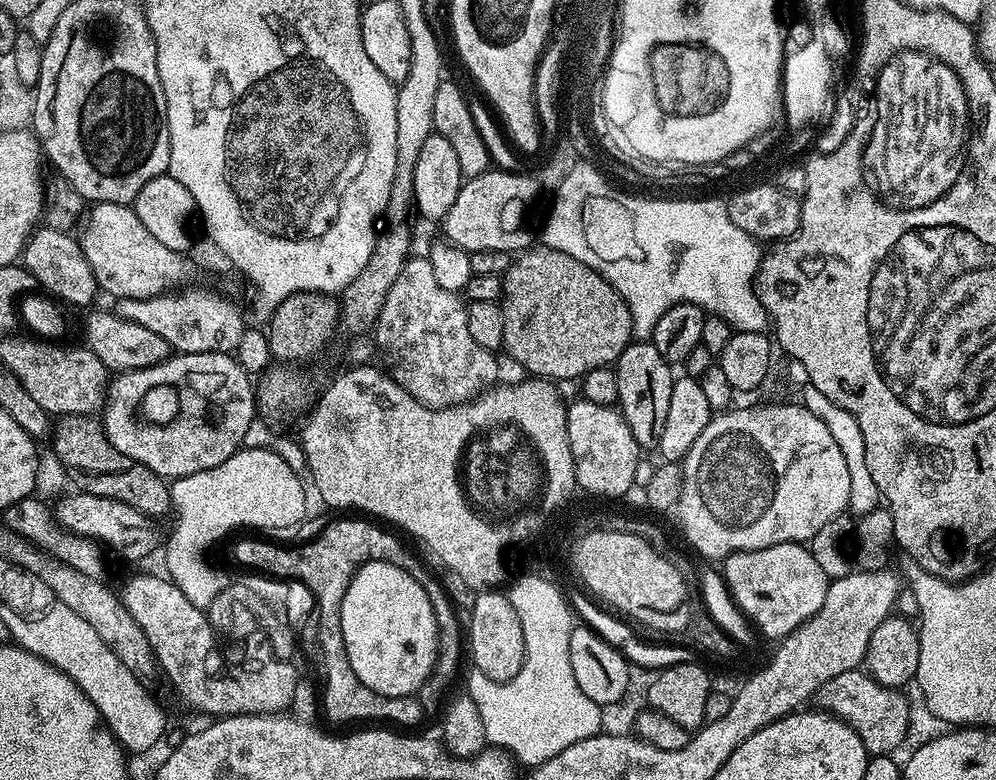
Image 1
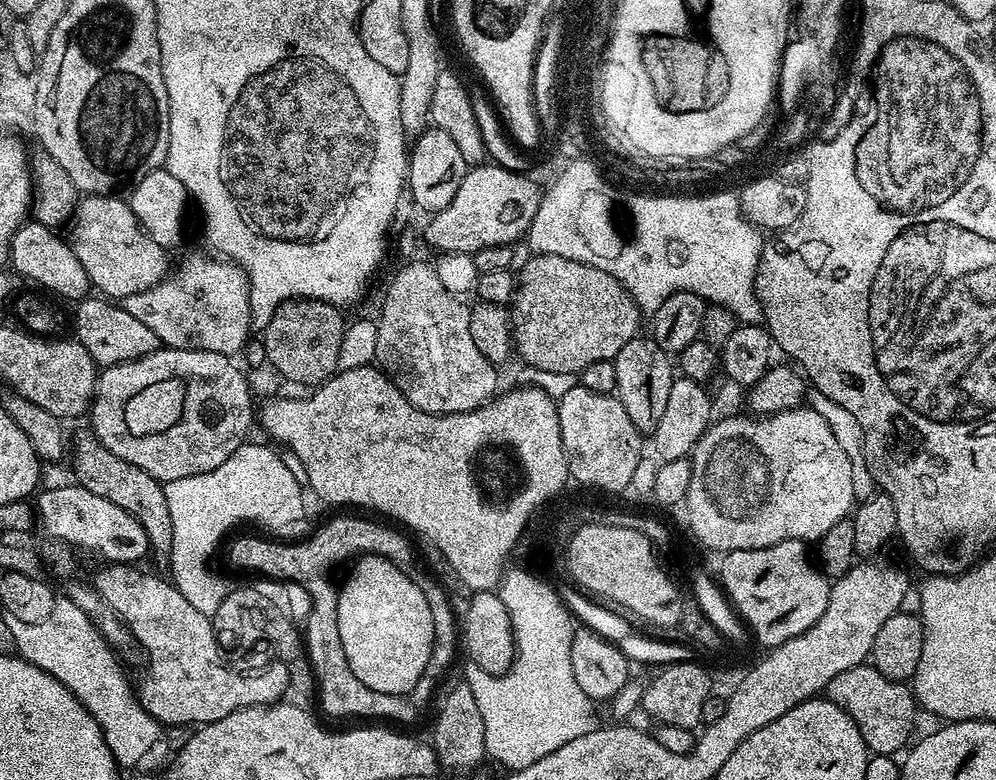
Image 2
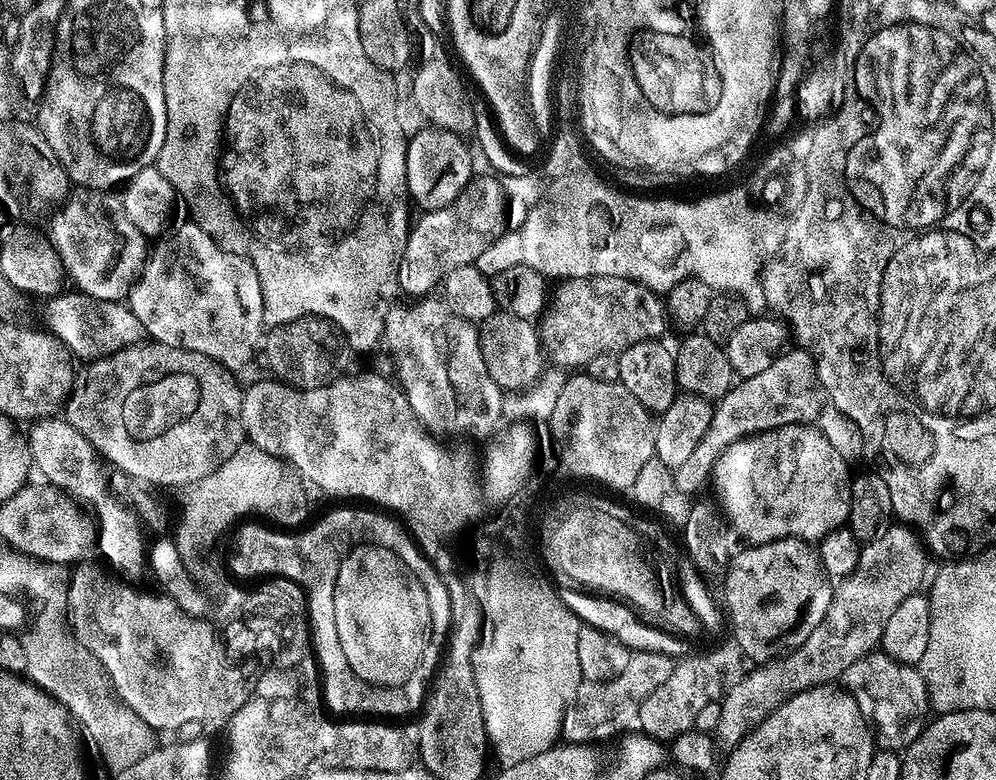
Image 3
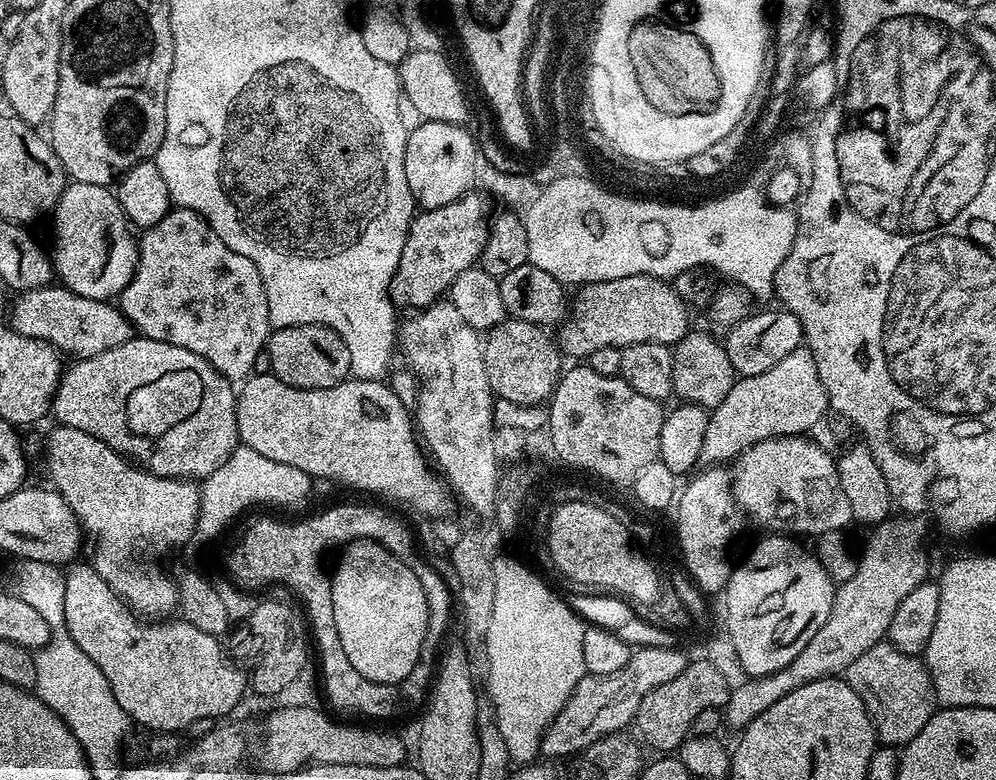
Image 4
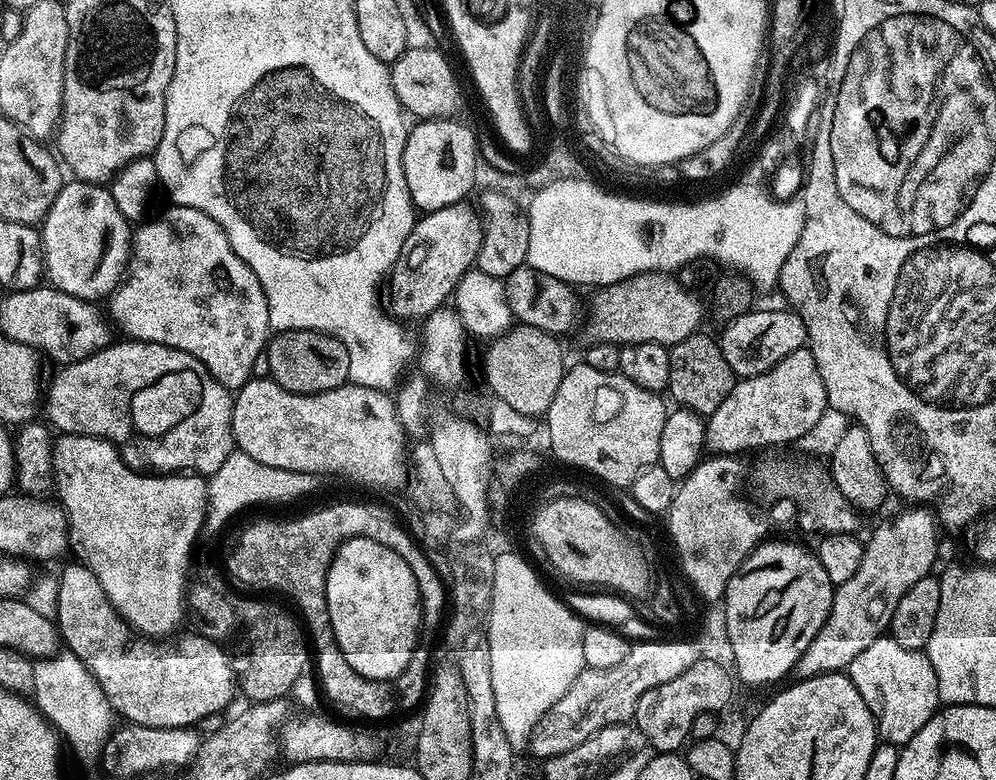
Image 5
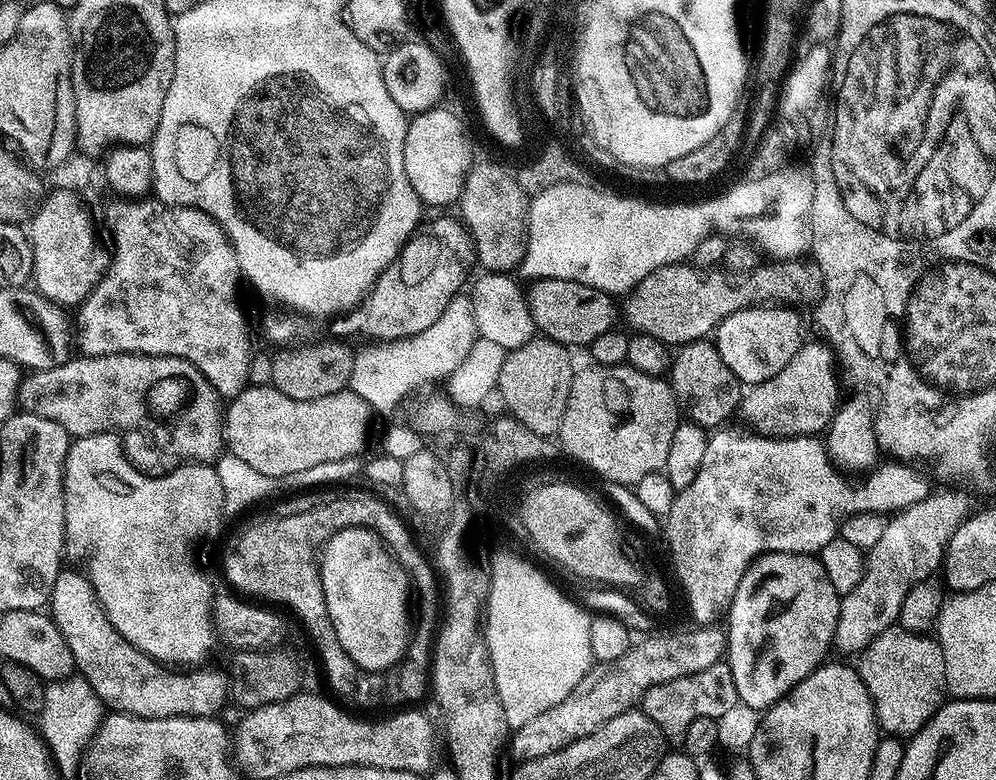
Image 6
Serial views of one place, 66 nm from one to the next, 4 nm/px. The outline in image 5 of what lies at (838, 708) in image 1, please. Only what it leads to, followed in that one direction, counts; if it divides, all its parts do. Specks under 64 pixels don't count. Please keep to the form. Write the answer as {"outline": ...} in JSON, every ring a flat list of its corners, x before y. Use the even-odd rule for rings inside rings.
{"outline":[[891,635,879,636,854,662,850,662,846,669,846,674,858,686,858,694,862,694,866,706,870,706,872,716,876,719,876,730,879,739,885,744,903,746,930,722,932,715,941,707,942,701,938,694,938,674,934,674,934,666,930,662,927,651,918,648,907,648,902,646]]}

